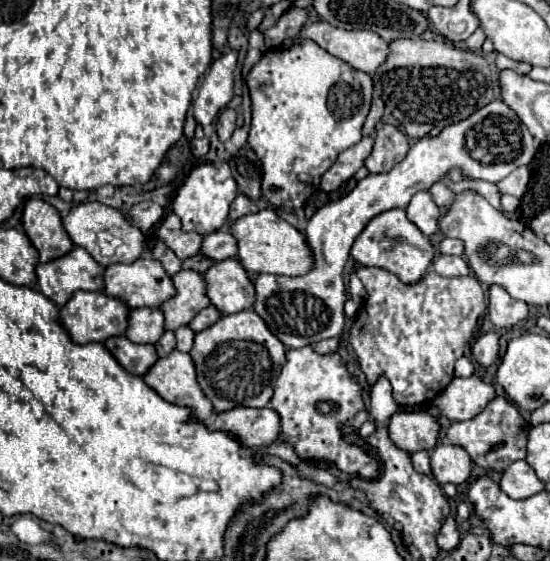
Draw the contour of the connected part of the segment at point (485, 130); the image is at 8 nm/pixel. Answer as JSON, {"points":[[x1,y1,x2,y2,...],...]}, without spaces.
{"points":[[492,101,484,109,472,113,472,117,448,125,438,137,422,137,416,141,406,159,400,161,392,171,380,175,368,175,348,193,346,197,326,203,320,207,304,231,306,243,312,249,314,265,306,275,282,277,282,275,254,275,252,283,256,289,254,313,262,317,266,327,284,343,286,349,306,347,322,339,338,337,344,329,344,301,346,287,342,279,344,265,350,255,350,247,364,227,380,213,390,209,404,209,416,191,428,189,450,167,460,169,472,179,498,183,508,177,514,169,528,165,534,157,534,139,526,125,504,105,504,101]]}

